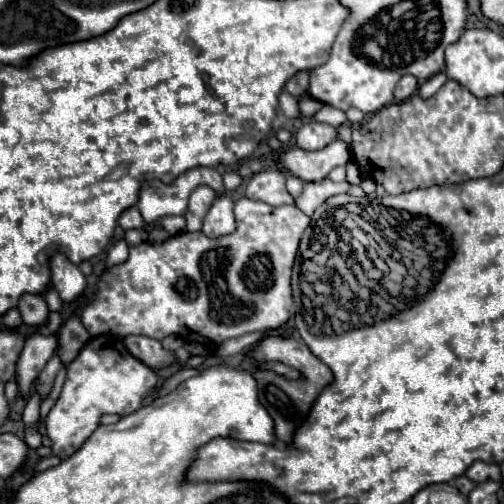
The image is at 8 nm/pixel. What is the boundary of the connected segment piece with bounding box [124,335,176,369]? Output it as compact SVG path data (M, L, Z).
M130 335L124 339L124 345L126 349L130 351L132 357L136 357L138 361L142 361L144 365L152 367L152 369L160 369L162 365L168 365L168 363L174 363L174 355L168 353L160 341L152 339L152 337L144 337L144 335Z

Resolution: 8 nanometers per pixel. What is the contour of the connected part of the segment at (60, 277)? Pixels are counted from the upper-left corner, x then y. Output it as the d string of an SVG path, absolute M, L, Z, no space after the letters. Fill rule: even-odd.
M56 253L50 261L50 269L52 269L52 285L60 293L62 301L72 301L84 291L86 277L78 269L78 265L74 265L66 255Z

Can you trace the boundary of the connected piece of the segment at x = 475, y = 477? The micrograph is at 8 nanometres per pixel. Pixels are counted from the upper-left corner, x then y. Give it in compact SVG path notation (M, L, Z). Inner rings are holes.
M476 461L466 469L466 477L476 483L484 483L488 479L500 479L500 467L496 463Z

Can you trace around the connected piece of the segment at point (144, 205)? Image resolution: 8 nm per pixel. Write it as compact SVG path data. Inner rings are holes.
M196 167L186 171L170 185L160 181L146 181L140 189L138 201L138 209L144 215L144 221L154 225L166 215L184 215L188 209L190 193L198 185L208 185L216 193L224 193L224 181L212 167Z

